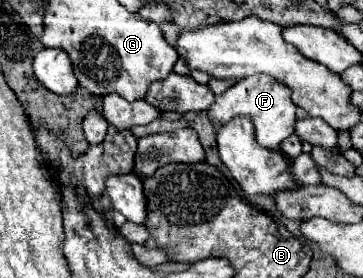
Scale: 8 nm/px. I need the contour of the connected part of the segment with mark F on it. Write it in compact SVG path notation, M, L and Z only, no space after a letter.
M256 74L248 76L234 86L230 86L224 94L216 96L214 104L206 110L208 120L214 126L224 126L224 122L230 122L236 116L248 116L256 130L256 140L264 148L278 148L282 140L286 140L290 134L294 134L294 122L296 122L296 104L290 98L290 88L276 82L272 76Z

